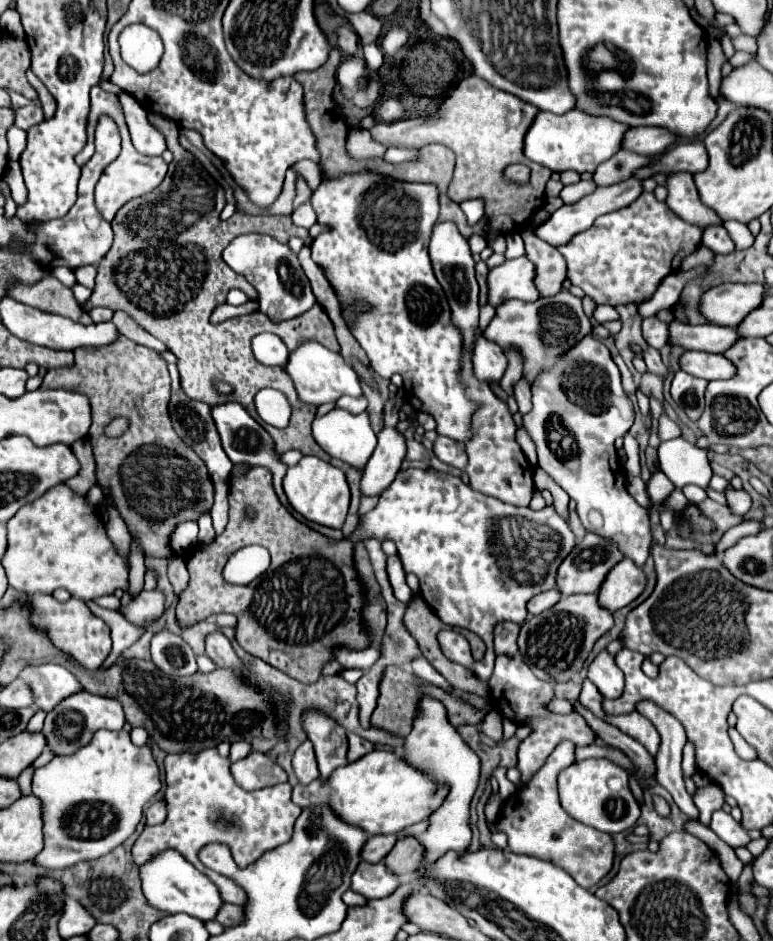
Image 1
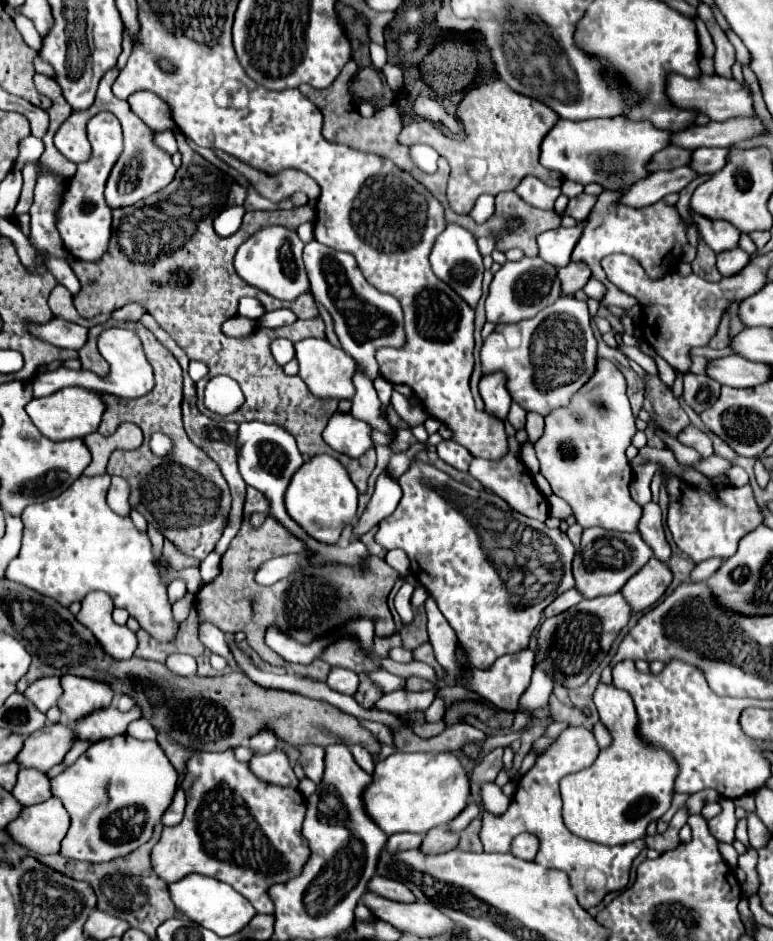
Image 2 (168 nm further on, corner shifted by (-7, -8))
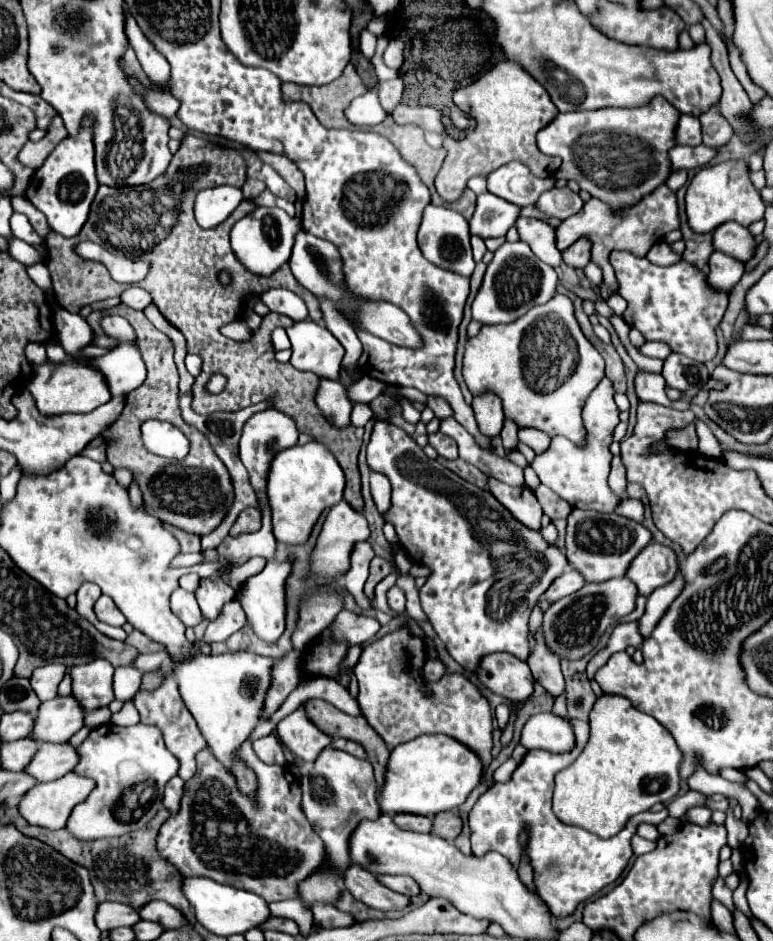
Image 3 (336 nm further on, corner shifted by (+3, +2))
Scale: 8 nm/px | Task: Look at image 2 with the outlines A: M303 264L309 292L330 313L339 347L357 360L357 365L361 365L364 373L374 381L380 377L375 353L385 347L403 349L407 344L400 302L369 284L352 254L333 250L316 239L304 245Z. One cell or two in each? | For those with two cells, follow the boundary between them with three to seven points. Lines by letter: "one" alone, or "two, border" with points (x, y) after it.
A: one

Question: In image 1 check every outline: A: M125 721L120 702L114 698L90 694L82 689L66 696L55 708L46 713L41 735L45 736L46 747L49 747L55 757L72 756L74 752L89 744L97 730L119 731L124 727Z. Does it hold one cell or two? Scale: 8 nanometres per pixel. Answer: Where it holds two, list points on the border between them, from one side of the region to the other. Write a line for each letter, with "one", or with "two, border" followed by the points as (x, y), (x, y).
A: one

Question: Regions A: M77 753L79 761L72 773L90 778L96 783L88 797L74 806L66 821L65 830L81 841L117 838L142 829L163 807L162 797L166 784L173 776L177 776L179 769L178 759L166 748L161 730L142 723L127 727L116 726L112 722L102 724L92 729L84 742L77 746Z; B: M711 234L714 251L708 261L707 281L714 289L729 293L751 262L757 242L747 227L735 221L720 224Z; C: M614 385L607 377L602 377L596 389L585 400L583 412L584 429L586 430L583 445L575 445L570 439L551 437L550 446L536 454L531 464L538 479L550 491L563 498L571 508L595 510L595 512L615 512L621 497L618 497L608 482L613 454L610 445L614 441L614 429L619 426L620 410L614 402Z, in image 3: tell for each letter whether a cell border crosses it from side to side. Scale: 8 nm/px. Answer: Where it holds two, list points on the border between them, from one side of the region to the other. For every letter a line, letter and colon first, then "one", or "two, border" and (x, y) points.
A: one
B: two, border (714, 250), (718, 249), (725, 252), (746, 264)
C: one

